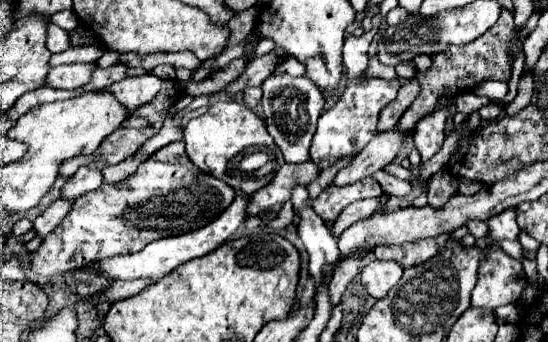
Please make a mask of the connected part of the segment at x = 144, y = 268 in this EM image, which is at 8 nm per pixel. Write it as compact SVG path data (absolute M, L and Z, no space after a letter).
M237 194L237 198L233 200L233 204L211 224L195 230L195 232L187 232L181 236L169 236L169 238L161 238L155 240L151 244L147 244L141 252L135 254L127 254L127 256L115 256L115 258L105 258L101 262L93 262L85 268L85 272L97 272L103 274L111 280L135 280L135 278L143 278L149 276L153 280L163 278L165 274L169 274L171 270L175 270L177 266L181 266L187 260L193 258L201 258L209 252L213 252L215 248L219 248L221 244L225 244L225 240L241 226L241 222L247 218L247 204L251 202L251 196L247 194Z

